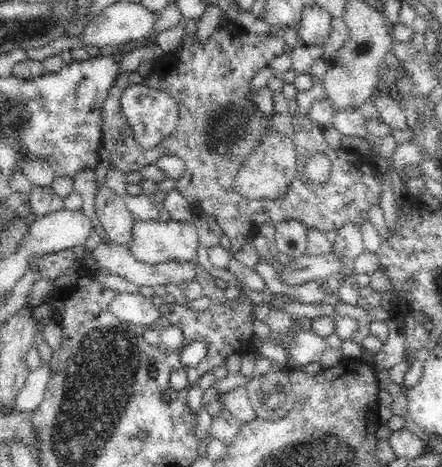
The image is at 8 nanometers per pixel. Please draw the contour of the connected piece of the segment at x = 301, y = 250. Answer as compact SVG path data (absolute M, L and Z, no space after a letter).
M284 220L275 226L274 251L294 258L307 254L308 228L297 220Z

